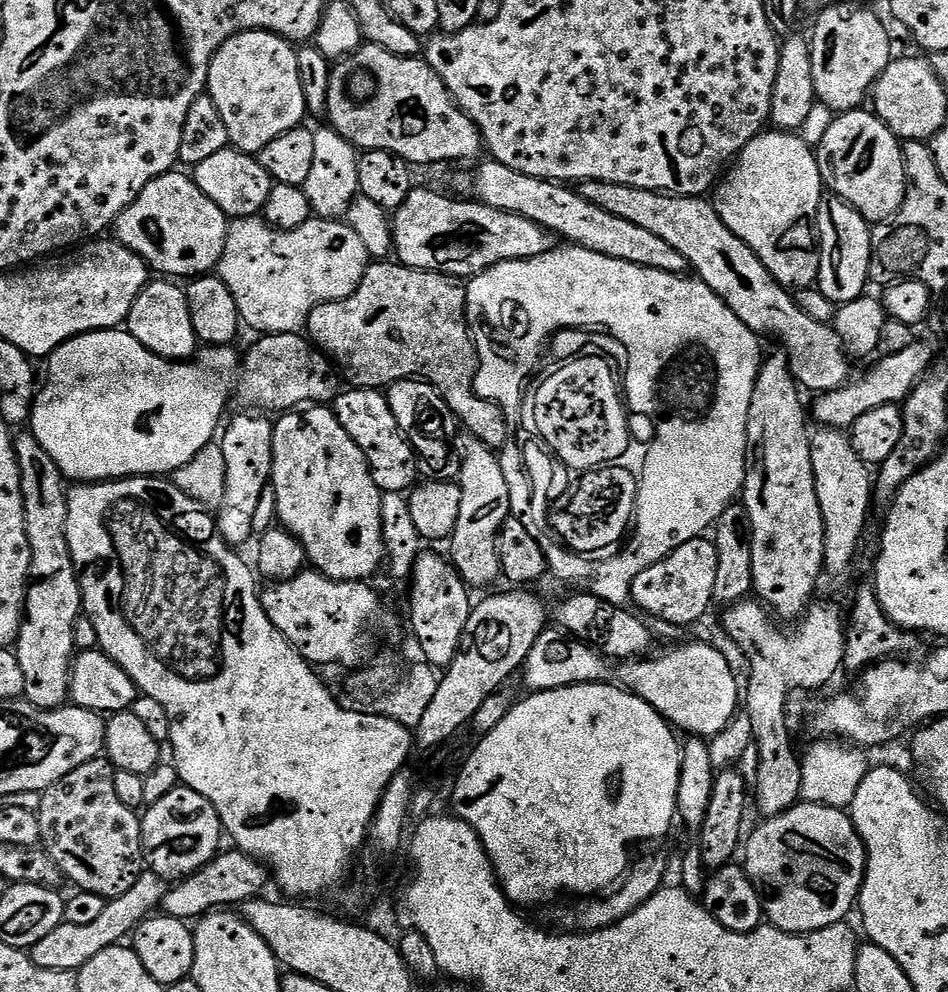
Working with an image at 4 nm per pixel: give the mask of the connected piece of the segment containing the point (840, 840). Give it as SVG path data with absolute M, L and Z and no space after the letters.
M797 802L792 805L792 807L787 808L786 811L784 811L782 814L778 814L777 816L770 816L767 817L763 822L764 824L760 824L757 826L756 829L751 832L750 835L747 837L746 843L743 845L742 848L742 860L744 856L744 861L742 861L743 867L746 869L748 876L751 878L751 880L754 882L754 886L758 889L760 892L760 898L764 902L764 915L766 917L767 923L771 925L773 928L781 928L783 932L817 932L818 930L822 930L823 928L829 928L830 926L834 926L835 924L842 924L845 923L849 918L848 915L853 915L854 909L857 907L858 901L860 899L860 887L864 884L864 873L868 870L868 852L864 848L864 843L862 842L862 838L858 834L858 830L854 826L854 822L852 821L851 815L847 811L841 810L839 808L827 808L825 804L809 804L807 802Z

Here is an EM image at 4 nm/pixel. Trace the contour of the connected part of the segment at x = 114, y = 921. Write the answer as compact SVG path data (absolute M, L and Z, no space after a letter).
M146 870L126 894L115 896L108 901L106 910L102 910L102 915L98 917L98 922L89 922L86 926L74 926L65 922L54 926L54 930L50 930L50 934L46 934L46 938L42 938L42 942L38 942L30 950L32 960L42 966L42 970L79 973L80 968L86 966L90 958L102 954L102 950L123 945L139 928L140 923L163 905L169 889L170 884L165 877Z

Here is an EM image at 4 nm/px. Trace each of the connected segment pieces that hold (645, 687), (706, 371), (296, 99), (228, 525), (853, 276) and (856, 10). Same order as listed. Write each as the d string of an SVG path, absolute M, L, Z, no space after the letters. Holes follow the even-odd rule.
M708 642L680 644L677 648L668 648L657 656L651 656L619 665L619 683L627 691L641 696L681 733L711 738L730 726L742 704L742 684L718 649Z
M557 246L554 251L542 254L533 260L504 260L501 262L501 264L495 264L494 267L487 268L485 272L479 272L477 276L471 277L471 279L467 281L466 287L468 290L468 326L472 330L472 340L476 344L476 356L480 360L480 367L476 369L476 393L484 400L489 400L490 402L500 405L500 407L504 409L504 417L508 421L509 435L507 442L504 443L498 455L500 457L500 465L502 466L502 474L505 475L506 484L510 489L511 510L513 515L516 515L519 520L523 522L526 528L530 530L530 532L534 534L536 538L538 538L539 545L542 546L543 552L547 556L547 562L550 565L550 572L553 577L556 576L558 579L564 580L566 582L590 582L591 588L589 589L591 590L591 593L599 597L599 599L603 601L605 605L627 605L632 595L632 583L634 582L634 578L638 574L642 574L642 570L646 570L654 562L658 562L662 558L666 558L674 550L678 550L678 546L686 546L686 542L701 539L701 537L707 533L704 531L706 531L707 528L709 531L709 529L715 525L716 521L720 519L721 514L723 514L724 511L726 511L727 508L734 503L737 497L743 493L744 473L746 471L746 465L750 460L750 453L748 451L748 415L750 414L750 402L754 398L754 386L756 385L756 379L760 373L760 366L762 363L762 355L760 356L761 337L757 335L757 333L752 332L750 330L750 326L746 326L746 322L742 322L742 318L738 318L738 314L734 314L734 310L730 310L730 306L726 306L726 302L722 302L722 298L718 298L718 294L714 294L714 290L710 290L710 286L706 286L698 278L693 278L688 274L675 276L669 272L663 272L662 270L650 270L646 266L634 266L630 262L622 262L618 258L610 258L606 254L598 254L597 252L591 252L585 248L577 248L575 246ZM628 352L632 352L632 388L630 388L628 384L624 384L624 380L622 380L622 378L616 378L618 382L616 382L616 380L612 380L612 372L608 372L608 364L616 364L616 360L624 360L624 356L628 356ZM544 356L552 356L552 364L568 364L568 368L560 368L560 372L556 372L556 376L552 376L552 380L548 380L548 384L544 384L544 380L546 380L546 378L544 378ZM540 388L544 388L544 408L540 408ZM534 429L540 432L541 438L545 440L543 443L547 445L555 459L559 460L561 464L567 467L569 470L575 470L575 468L577 468L579 471L578 473L580 474L584 474L591 469L602 468L604 465L615 465L617 462L623 461L623 456L628 452L628 430L634 430L634 438L640 444L646 444L652 441L652 445L650 445L648 448L648 457L646 457L644 460L644 469L641 471L639 470L638 472L640 485L639 492L637 494L637 504L635 517L632 524L632 533L630 536L630 539L632 538L632 545L629 546L628 553L626 553L625 556L620 557L618 562L590 562L594 560L587 560L583 555L565 550L563 545L557 540L554 532L550 531L550 510L544 507L544 490L548 490L550 478L546 476L546 480L544 480L544 484L542 484L540 460L543 460L544 456L540 456L540 449L542 446L537 441L530 441L532 438L532 430Z
M239 32L216 51L208 67L206 95L218 106L231 147L240 152L259 154L278 134L294 130L305 123L308 116L306 94L302 92L302 77L298 74L298 51L292 43L273 32Z
M264 414L248 415L252 416L236 416L232 421L229 419L228 429L226 424L218 440L226 460L225 501L218 509L218 531L233 546L241 546L248 539L253 539L254 510L272 479L273 421Z
M825 195L816 216L818 247L820 250L820 279L818 287L830 302L843 306L865 295L868 271L874 268L872 259L872 228L867 220L841 196Z
M832 4L829 8L822 9L820 17L816 20L816 29L813 30L812 36L810 35L810 43L816 99L836 114L857 111L863 105L860 103L869 99L872 89L876 86L876 79L894 59L887 26L870 9L863 8L860 4Z

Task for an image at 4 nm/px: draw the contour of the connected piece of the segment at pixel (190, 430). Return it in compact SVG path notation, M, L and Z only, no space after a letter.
M126 330L83 332L73 340L67 340L65 344L59 344L52 351L52 355L47 357L48 381L45 384L43 381L32 406L30 431L34 434L34 438L38 438L42 450L46 450L46 454L50 454L50 458L54 458L61 474L69 481L76 480L72 482L103 482L106 480L122 480L129 476L164 476L165 474L176 473L180 467L190 463L191 459L199 454L204 447L217 439L218 429L225 419L224 407L228 404L228 395L231 392L233 395L234 377L238 372L238 352L236 356L234 349L235 347L232 346L205 347L198 356L200 364L196 364L197 362L181 362L162 358L158 354L146 350L146 346L142 346L142 342L138 342L138 338L134 338Z

